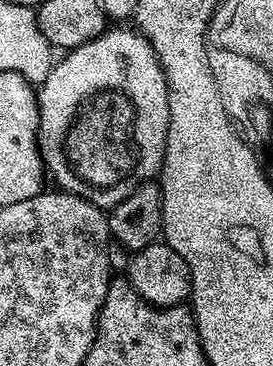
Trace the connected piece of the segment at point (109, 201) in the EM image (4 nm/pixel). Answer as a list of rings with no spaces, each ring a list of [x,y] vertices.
[[[108,28],[102,34],[81,44],[75,50],[68,50],[62,55],[63,58],[54,63],[46,80],[38,87],[37,97],[39,100],[39,154],[43,158],[46,173],[56,182],[58,189],[65,194],[76,194],[92,202],[100,208],[110,208],[121,204],[138,186],[152,181],[163,169],[163,157],[167,144],[167,133],[169,132],[169,88],[167,77],[163,71],[163,65],[159,62],[157,52],[151,46],[151,42],[138,29],[114,30]]]

